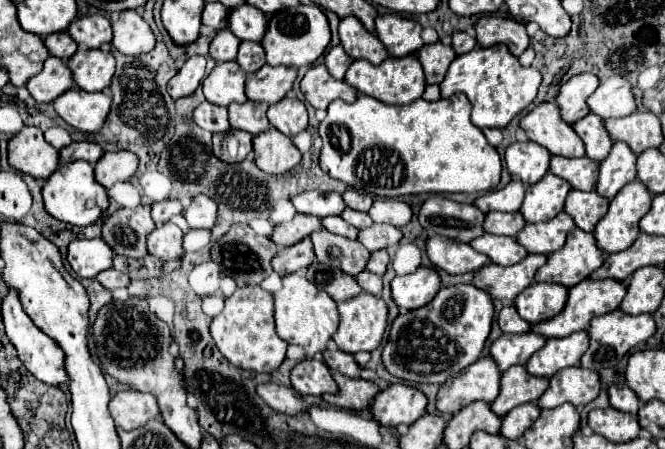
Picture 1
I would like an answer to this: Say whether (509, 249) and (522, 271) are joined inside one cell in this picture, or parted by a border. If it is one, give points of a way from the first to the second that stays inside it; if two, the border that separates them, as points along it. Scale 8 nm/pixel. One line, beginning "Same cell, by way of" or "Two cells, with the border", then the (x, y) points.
Two cells, with the border (491, 263), (499, 264), (499, 266), (511, 266), (511, 264), (517, 264), (517, 262), (523, 260), (528, 253)

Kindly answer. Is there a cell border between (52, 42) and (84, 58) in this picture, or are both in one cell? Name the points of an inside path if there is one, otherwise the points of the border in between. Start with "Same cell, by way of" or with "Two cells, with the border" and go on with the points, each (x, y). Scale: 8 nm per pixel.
Two cells, with the border (66, 61), (75, 55), (75, 52), (77, 52), (79, 46)

